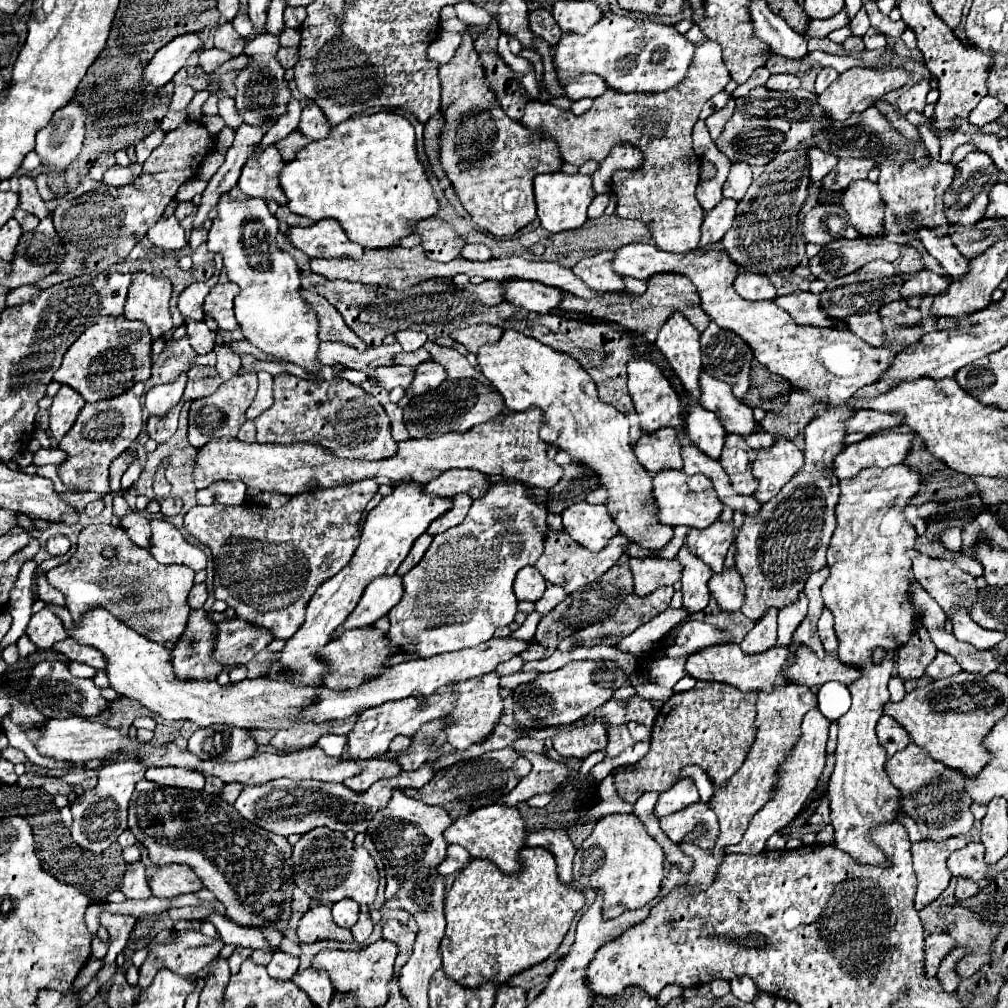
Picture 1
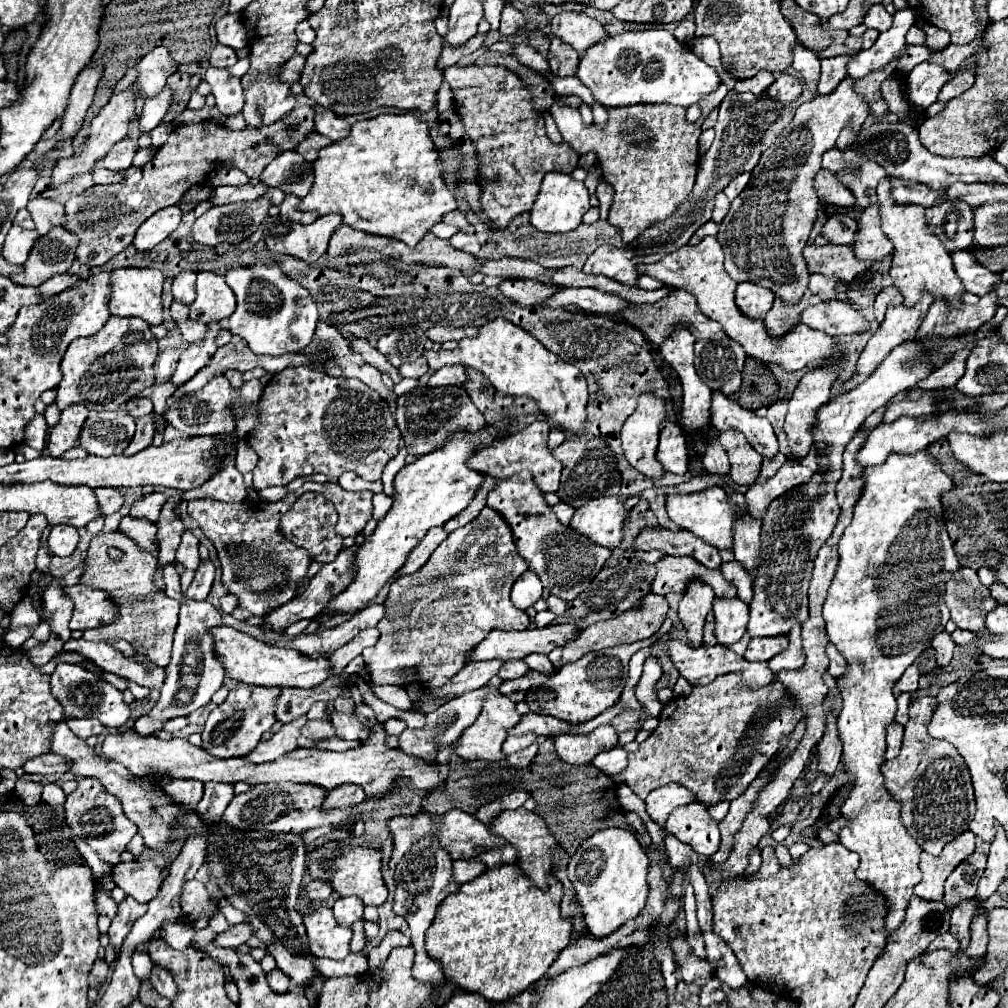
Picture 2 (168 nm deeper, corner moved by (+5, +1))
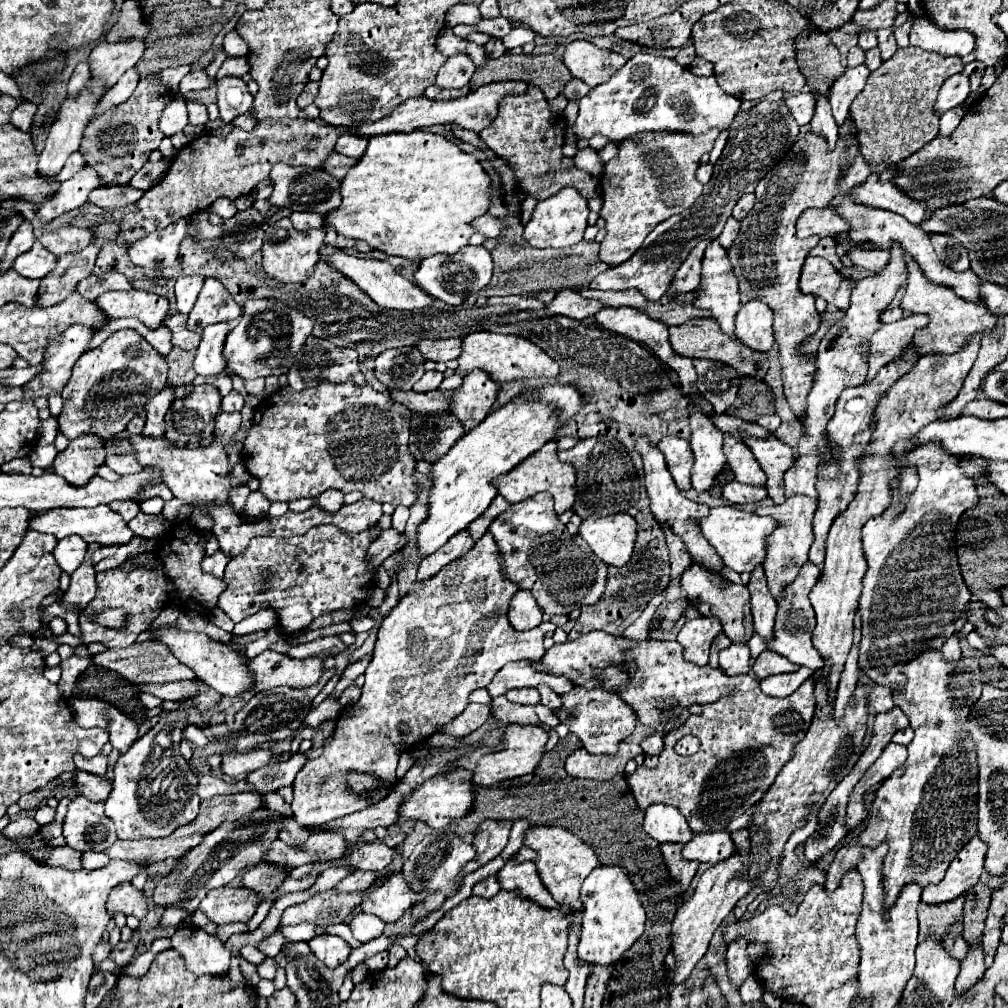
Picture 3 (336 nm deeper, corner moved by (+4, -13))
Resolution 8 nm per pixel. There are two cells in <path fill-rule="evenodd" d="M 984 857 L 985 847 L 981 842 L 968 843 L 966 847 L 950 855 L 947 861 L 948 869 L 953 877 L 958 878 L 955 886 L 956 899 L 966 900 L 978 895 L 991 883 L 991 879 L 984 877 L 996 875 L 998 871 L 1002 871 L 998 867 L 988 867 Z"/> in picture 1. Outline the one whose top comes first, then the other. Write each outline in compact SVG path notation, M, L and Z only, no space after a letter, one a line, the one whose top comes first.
M971 842L959 851L954 851L947 861L947 866L953 877L965 878L972 882L980 882L981 879L985 879L984 877L988 877L988 875L996 875L998 871L1002 871L1002 869L998 869L998 867L988 867L987 863L984 861L984 857L984 844L981 842Z
M958 878L955 886L955 897L959 900L966 900L969 897L978 895L982 889L990 885L991 879L981 879L980 882L972 882L965 878Z

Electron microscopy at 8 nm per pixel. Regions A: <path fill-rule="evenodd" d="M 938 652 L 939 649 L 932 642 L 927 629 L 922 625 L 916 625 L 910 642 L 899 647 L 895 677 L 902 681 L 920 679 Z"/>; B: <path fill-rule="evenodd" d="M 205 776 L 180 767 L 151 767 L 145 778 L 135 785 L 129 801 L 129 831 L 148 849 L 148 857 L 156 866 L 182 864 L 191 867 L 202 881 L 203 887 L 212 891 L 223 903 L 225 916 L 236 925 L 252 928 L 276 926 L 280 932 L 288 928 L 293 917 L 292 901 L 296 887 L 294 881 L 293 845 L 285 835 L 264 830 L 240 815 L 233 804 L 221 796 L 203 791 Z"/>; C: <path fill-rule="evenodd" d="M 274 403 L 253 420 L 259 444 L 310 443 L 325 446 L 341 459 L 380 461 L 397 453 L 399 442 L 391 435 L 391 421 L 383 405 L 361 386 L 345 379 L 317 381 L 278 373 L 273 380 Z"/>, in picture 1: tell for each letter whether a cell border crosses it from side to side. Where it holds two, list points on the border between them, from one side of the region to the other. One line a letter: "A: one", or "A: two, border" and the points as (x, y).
A: one
B: two, border (145, 778), (160, 785), (202, 790)
C: one

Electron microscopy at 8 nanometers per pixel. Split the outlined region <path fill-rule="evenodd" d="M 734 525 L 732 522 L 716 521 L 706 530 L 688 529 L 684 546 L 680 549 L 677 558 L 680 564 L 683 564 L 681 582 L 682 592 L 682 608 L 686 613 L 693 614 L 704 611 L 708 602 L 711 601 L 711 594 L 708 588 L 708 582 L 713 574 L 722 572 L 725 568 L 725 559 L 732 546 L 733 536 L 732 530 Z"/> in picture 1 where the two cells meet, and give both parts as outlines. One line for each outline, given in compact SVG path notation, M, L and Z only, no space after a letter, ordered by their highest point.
M716 521L706 530L688 529L684 545L690 553L706 563L713 574L722 572L725 568L725 559L732 546L732 522Z
M682 546L677 558L683 564L681 582L682 608L686 613L693 614L704 611L711 594L708 582L713 575L712 569L700 558L690 553L687 546Z

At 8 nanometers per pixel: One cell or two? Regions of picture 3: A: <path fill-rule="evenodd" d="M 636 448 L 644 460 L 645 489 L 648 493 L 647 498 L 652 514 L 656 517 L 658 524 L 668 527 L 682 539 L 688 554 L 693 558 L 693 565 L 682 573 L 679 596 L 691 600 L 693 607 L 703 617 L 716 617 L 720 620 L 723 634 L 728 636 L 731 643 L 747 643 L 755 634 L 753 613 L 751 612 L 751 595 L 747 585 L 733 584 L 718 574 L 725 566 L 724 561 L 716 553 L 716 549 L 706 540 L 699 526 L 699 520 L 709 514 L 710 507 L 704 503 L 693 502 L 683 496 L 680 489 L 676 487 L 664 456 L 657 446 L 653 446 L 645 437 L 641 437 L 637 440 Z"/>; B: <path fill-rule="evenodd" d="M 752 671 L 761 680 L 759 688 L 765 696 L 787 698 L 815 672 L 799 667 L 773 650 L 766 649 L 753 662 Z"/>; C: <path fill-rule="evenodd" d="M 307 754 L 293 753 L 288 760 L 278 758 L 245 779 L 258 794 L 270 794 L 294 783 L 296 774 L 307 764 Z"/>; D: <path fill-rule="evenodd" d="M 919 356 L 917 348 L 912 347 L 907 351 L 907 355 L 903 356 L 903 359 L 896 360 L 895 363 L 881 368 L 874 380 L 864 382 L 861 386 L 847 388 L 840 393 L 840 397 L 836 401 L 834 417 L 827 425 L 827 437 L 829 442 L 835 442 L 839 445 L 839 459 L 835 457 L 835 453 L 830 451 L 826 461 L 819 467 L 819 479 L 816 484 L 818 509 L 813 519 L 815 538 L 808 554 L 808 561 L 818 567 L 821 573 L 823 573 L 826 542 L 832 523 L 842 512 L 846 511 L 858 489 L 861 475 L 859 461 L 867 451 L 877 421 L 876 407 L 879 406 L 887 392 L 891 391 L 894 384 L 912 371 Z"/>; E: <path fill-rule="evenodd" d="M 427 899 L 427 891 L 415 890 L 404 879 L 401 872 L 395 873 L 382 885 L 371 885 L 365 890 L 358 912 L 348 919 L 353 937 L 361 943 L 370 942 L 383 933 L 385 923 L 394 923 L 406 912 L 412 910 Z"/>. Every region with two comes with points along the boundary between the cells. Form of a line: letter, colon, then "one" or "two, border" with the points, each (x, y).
A: two, border (693, 563), (696, 562), (717, 574)
B: two, border (799, 667), (796, 671), (770, 675), (761, 681)
C: one
D: one
E: two, border (358, 911), (373, 913), (384, 923)

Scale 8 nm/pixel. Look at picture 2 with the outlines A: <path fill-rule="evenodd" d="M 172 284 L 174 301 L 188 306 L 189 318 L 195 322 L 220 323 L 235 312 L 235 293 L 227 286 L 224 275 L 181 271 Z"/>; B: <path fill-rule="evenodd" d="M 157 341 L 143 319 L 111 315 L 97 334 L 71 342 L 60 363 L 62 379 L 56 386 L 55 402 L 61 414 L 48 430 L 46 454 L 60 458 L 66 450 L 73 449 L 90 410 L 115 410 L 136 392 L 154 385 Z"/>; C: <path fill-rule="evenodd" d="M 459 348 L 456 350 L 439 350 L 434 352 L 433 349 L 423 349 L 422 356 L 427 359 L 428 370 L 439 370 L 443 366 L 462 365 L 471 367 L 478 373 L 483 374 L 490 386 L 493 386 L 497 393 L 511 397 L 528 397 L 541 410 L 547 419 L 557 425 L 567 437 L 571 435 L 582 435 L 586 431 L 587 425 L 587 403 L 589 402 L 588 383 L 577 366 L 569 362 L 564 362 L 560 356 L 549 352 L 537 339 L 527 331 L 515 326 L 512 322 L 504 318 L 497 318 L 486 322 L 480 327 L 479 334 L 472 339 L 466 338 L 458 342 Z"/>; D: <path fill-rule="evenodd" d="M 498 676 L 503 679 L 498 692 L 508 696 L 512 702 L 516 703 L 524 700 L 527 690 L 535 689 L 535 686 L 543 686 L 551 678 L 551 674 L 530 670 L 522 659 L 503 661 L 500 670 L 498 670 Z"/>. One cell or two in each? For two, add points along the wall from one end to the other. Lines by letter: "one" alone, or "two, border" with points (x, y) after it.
A: two, border (196, 273), (195, 296), (189, 307)
B: two, border (89, 410), (82, 403), (70, 403), (61, 411)
C: one
D: two, border (529, 668), (523, 675), (503, 681)

